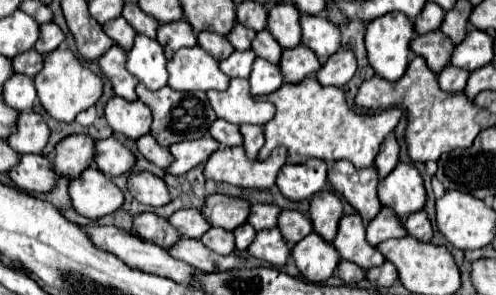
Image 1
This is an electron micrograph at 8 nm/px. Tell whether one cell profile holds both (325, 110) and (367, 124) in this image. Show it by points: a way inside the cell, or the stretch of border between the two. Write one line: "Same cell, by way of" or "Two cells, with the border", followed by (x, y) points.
Same cell, by way of (344, 115)

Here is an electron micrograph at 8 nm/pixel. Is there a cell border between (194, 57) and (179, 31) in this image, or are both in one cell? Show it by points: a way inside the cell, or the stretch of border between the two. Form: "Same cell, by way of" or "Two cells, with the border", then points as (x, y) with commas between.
Two cells, with the border (168, 60), (171, 60), (173, 58), (173, 55), (177, 51), (179, 51), (179, 49), (195, 47), (195, 45), (198, 44)

